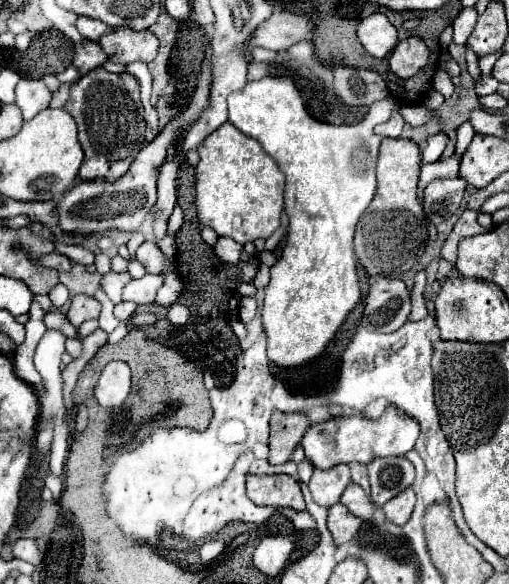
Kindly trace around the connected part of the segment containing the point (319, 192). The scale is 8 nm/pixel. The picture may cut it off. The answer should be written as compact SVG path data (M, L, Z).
M265 77L261 81L251 81L243 91L229 95L227 103L229 121L241 133L255 137L285 173L285 211L289 215L289 229L283 253L271 267L271 281L265 289L261 319L267 335L269 361L279 367L297 367L327 349L337 331L343 327L349 311L361 299L353 235L361 213L369 207L375 195L375 163L381 137L373 133L373 127L387 121L399 105L393 99L377 101L357 125L319 123L305 111L301 95L289 77Z

